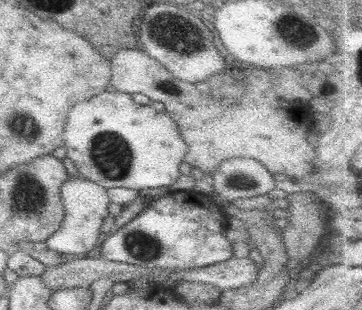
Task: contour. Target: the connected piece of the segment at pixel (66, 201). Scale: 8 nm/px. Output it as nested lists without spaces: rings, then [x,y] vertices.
[[[69,177],[60,187],[63,207],[66,214],[63,223],[50,238],[47,238],[46,247],[69,257],[84,257],[92,249],[95,249],[103,219],[109,215],[109,194],[107,188],[93,183],[88,179]]]

